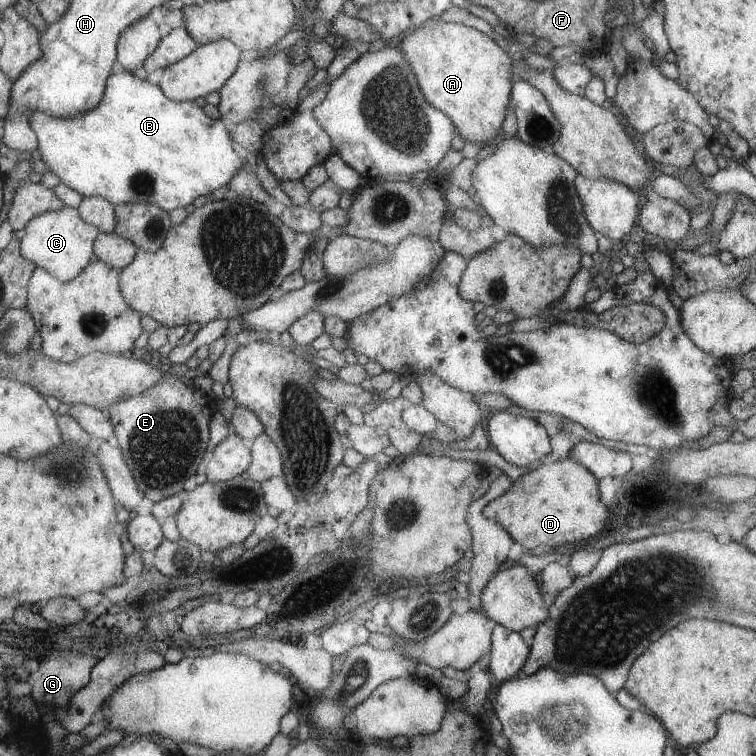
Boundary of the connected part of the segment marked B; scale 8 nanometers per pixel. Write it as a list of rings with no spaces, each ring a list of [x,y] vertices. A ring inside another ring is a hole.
[[[125,70],[122,71],[119,74],[110,74],[101,102],[93,109],[88,110],[87,113],[66,119],[55,118],[37,111],[28,114],[28,123],[36,134],[37,148],[40,152],[41,160],[46,164],[48,170],[59,178],[61,184],[75,190],[83,197],[98,196],[108,200],[113,206],[119,203],[145,203],[146,205],[156,206],[168,213],[171,210],[175,210],[175,208],[184,208],[189,203],[192,203],[197,196],[208,198],[212,190],[227,186],[231,178],[238,171],[241,171],[242,167],[242,160],[237,157],[231,147],[232,140],[229,136],[228,125],[221,118],[210,119],[194,100],[175,102],[169,99],[157,85],[150,84],[146,80],[140,80],[134,74]]]

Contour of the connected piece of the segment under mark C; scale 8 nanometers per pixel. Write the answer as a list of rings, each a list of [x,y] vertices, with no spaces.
[[[63,206],[33,217],[25,226],[20,242],[20,253],[36,267],[49,271],[61,282],[71,281],[79,274],[91,258],[91,244],[99,231],[80,217],[77,209]]]

